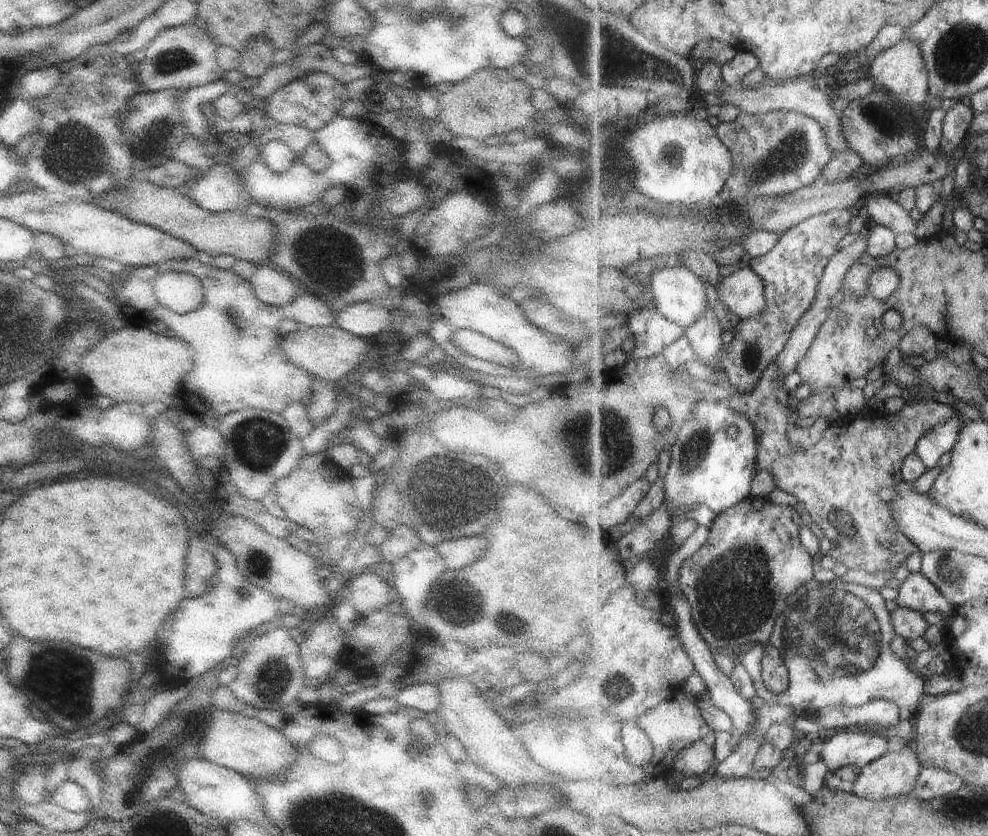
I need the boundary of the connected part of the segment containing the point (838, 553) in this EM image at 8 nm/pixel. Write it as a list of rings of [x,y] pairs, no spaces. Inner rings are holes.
[[[860,236],[847,247],[839,249],[824,270],[815,305],[801,317],[783,352],[767,366],[762,379],[750,393],[735,390],[727,401],[737,413],[747,417],[758,432],[757,469],[771,471],[776,476],[778,488],[805,504],[812,521],[832,541],[832,548],[827,554],[834,562],[847,568],[864,568],[866,572],[874,573],[885,569],[896,571],[912,554],[920,552],[917,543],[899,526],[890,502],[879,496],[879,490],[903,482],[901,467],[905,458],[916,449],[925,434],[959,410],[953,404],[921,400],[913,406],[905,406],[896,422],[885,422],[882,417],[871,420],[855,415],[840,417],[831,421],[821,440],[809,448],[795,447],[790,441],[788,414],[791,408],[788,404],[792,393],[785,389],[783,382],[789,374],[796,372],[797,365],[827,320],[832,308],[831,298],[843,288],[852,266],[865,256],[867,245],[868,238]],[[883,530],[889,530],[889,536],[892,536],[886,546],[879,544],[879,534]]]

